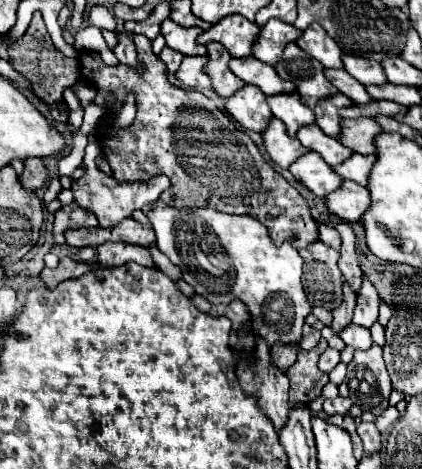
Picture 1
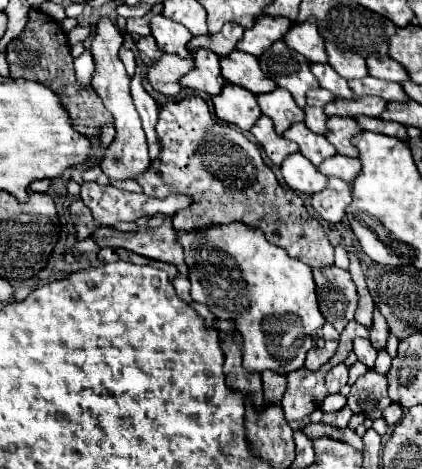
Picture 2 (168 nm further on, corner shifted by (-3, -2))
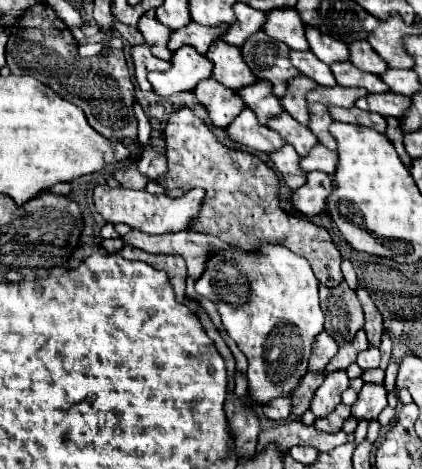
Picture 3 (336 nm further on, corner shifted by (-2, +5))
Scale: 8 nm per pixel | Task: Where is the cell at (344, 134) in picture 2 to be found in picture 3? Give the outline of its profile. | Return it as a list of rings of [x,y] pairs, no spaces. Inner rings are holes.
[[[308,104],[308,110],[310,110],[310,126],[308,128],[318,136],[320,144],[324,144],[330,150],[336,150],[338,144],[336,144],[334,136],[330,136],[330,130],[328,130],[328,126],[334,122],[328,112],[328,106],[326,104]]]

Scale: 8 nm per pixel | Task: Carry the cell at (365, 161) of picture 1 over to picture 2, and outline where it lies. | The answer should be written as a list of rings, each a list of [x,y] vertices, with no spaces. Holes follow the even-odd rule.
[[[333,155],[333,157],[325,159],[317,167],[317,171],[321,171],[327,177],[339,177],[339,179],[351,183],[351,179],[355,179],[355,175],[359,175],[359,161],[343,157],[343,155]]]

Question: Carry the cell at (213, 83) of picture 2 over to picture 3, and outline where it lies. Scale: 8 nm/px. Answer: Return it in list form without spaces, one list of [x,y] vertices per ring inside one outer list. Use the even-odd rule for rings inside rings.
[[[178,48],[172,56],[172,68],[166,72],[150,72],[148,80],[156,94],[172,96],[182,90],[194,90],[200,80],[212,76],[212,66],[194,48]]]

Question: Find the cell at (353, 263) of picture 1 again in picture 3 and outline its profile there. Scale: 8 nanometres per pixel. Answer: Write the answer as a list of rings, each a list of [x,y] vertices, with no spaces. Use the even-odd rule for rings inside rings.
[[[362,286],[356,288],[356,294],[358,294],[362,310],[364,310],[364,330],[368,334],[368,342],[374,344],[374,346],[378,346],[380,344],[380,336],[384,332],[382,314],[378,310],[374,310],[374,302],[370,300],[370,294]]]

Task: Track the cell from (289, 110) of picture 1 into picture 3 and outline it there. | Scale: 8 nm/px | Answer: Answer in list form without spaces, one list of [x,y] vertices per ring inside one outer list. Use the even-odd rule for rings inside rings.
[[[260,80],[252,86],[240,88],[238,94],[244,98],[246,106],[256,112],[260,124],[268,124],[272,118],[276,118],[284,112],[280,98],[274,96],[272,84],[266,84],[266,80]]]

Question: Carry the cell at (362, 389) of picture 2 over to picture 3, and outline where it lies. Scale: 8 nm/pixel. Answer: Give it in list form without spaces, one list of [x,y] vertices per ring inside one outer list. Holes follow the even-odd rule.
[[[364,384],[364,388],[358,392],[358,400],[352,406],[352,416],[358,420],[374,420],[386,404],[386,388],[382,384]]]

